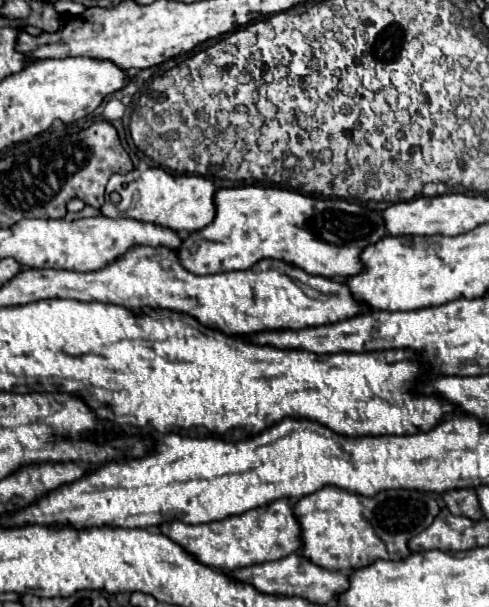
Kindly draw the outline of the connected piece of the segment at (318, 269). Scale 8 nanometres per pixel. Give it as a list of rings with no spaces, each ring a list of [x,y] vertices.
[[[222,188],[216,192],[214,204],[214,222],[200,232],[192,232],[178,248],[182,266],[192,274],[244,270],[264,258],[278,258],[300,266],[308,274],[340,280],[356,276],[364,268],[360,252],[388,234],[382,214],[376,210],[340,198],[306,196],[286,188]]]

